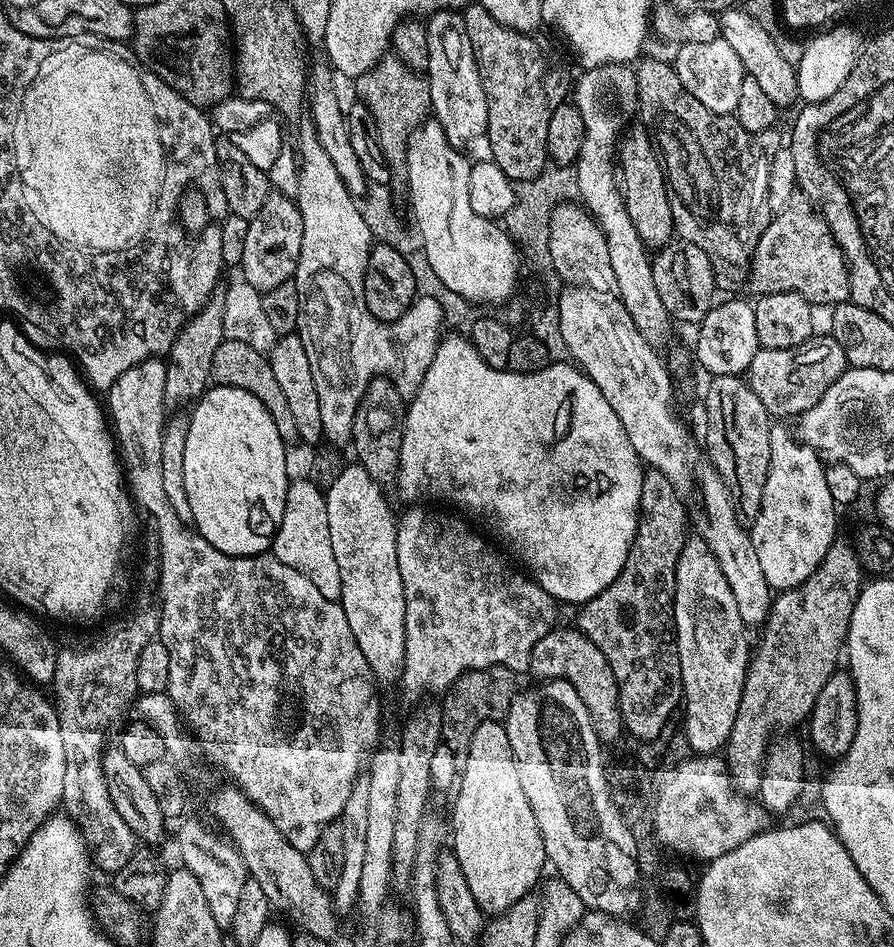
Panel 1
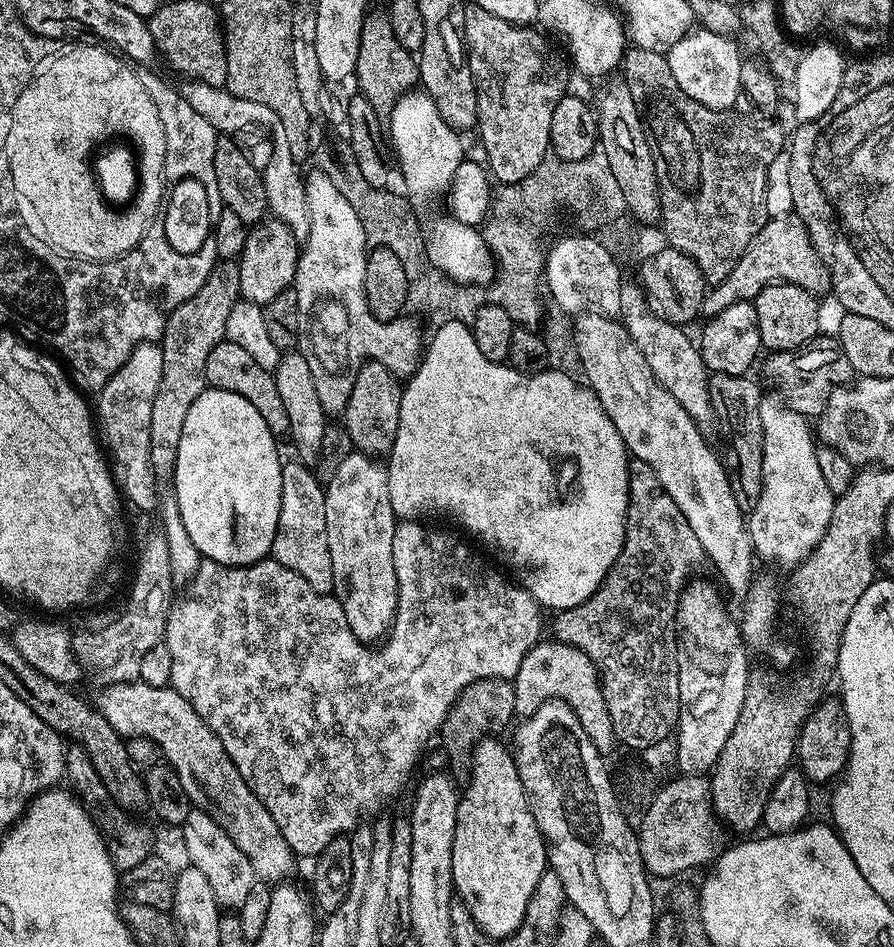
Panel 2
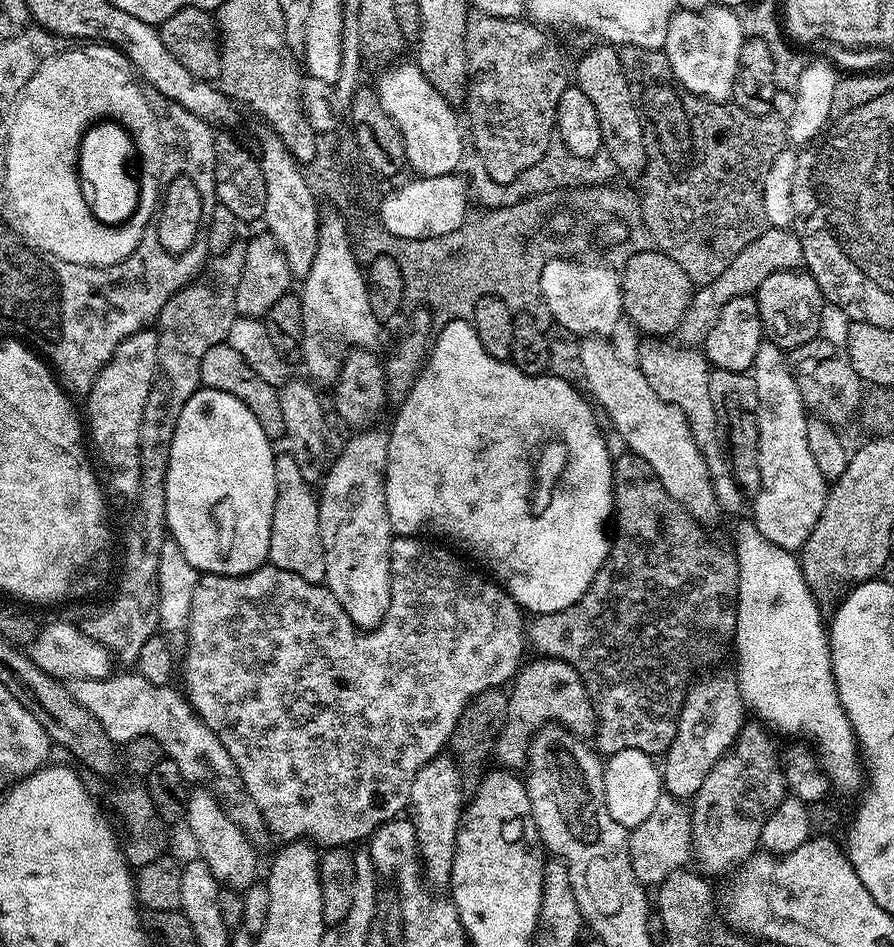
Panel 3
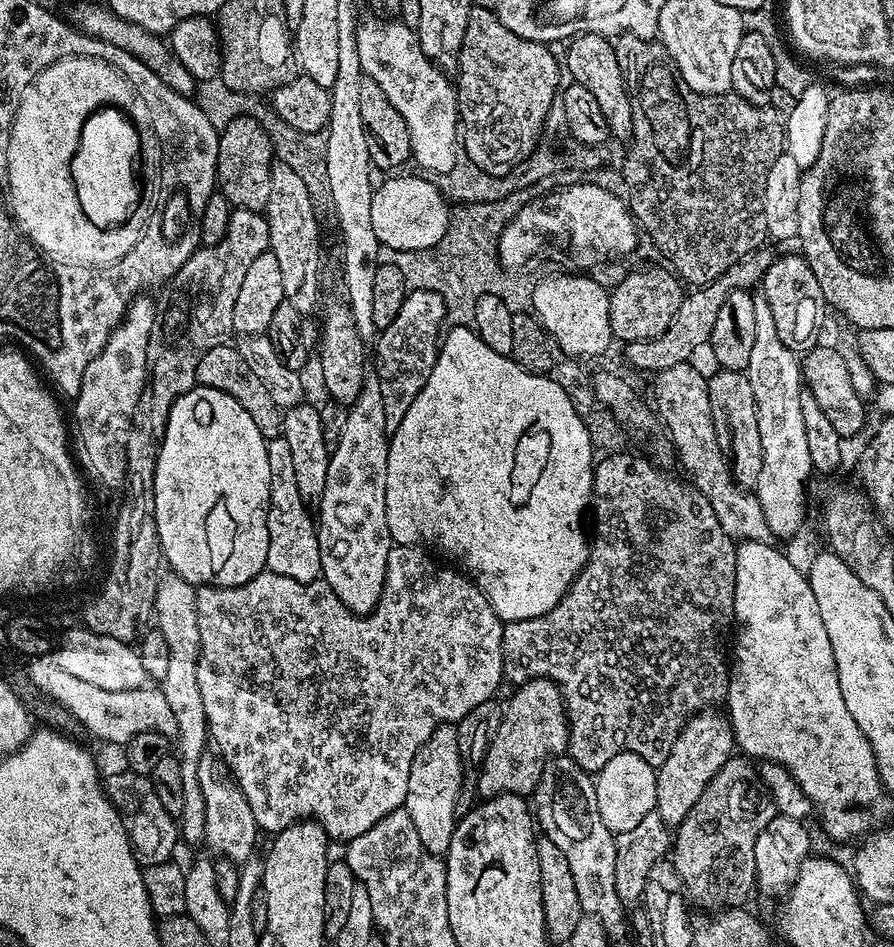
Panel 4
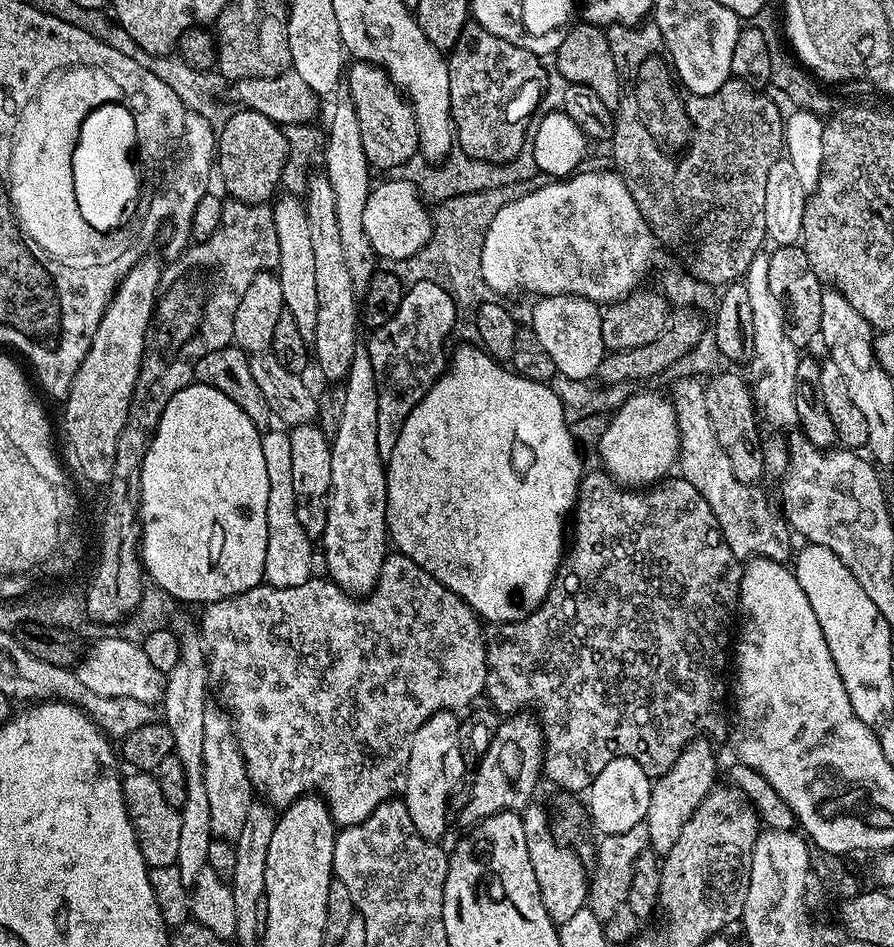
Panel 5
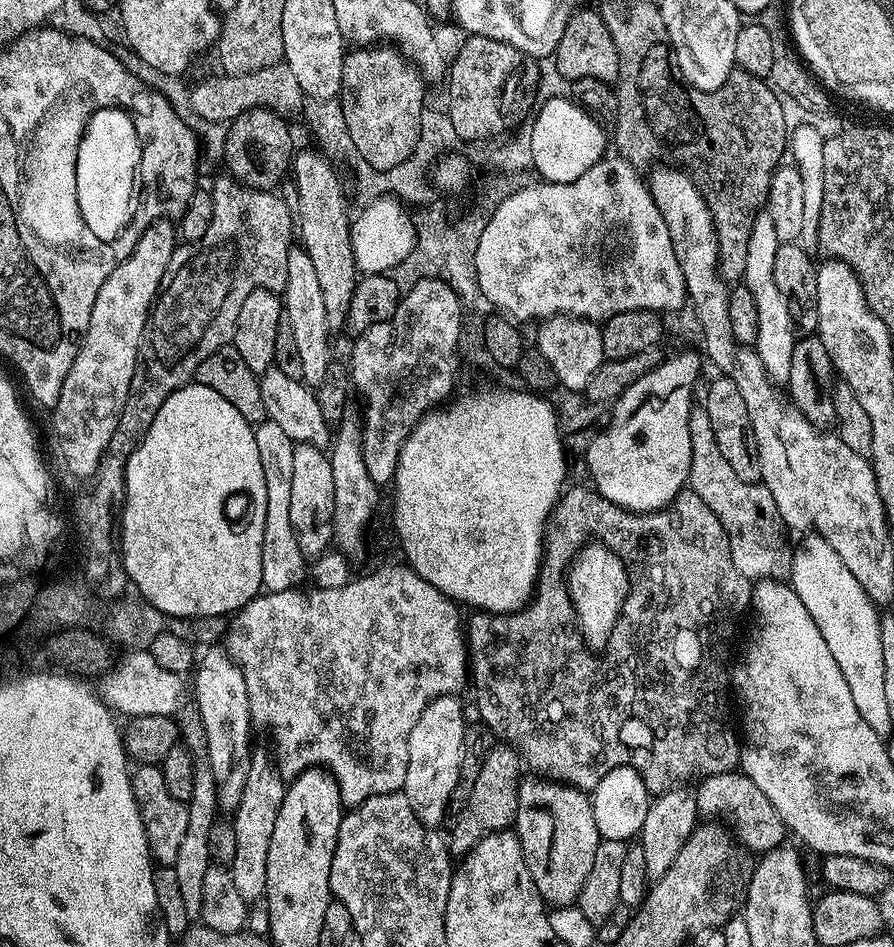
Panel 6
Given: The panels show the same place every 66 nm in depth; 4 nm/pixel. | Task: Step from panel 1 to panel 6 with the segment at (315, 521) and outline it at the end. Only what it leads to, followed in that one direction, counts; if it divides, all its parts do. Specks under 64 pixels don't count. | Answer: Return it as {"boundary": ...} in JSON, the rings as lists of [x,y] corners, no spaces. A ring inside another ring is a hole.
{"boundary":[[[273,420],[255,425],[254,442],[258,442],[258,458],[262,458],[262,478],[266,478],[266,526],[262,534],[262,588],[264,592],[281,592],[300,588],[306,580],[306,557],[294,538],[290,526],[290,485],[292,485],[296,444]]]}

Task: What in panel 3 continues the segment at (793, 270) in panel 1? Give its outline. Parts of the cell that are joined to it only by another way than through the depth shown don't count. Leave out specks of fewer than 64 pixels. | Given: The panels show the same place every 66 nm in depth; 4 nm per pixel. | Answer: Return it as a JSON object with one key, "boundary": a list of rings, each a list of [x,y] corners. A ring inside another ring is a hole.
{"boundary":[[[765,227],[763,234],[754,238],[754,242],[750,242],[746,246],[746,250],[742,250],[742,254],[738,254],[738,258],[734,258],[734,262],[730,262],[730,266],[726,266],[726,270],[722,270],[722,274],[718,274],[718,278],[714,282],[699,285],[693,291],[692,301],[686,310],[684,320],[680,323],[679,343],[684,346],[703,345],[710,330],[714,330],[715,324],[718,323],[718,314],[722,310],[722,306],[726,306],[726,302],[755,294],[758,286],[762,286],[762,282],[766,282],[766,278],[770,278],[770,274],[782,270],[796,270],[803,263],[802,246],[795,231],[788,228]]]}

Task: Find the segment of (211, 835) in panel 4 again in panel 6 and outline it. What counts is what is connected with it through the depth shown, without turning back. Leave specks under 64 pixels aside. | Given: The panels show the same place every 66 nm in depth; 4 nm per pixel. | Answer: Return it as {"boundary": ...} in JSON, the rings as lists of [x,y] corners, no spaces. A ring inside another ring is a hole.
{"boundary":[[[212,646],[205,652],[208,653],[199,657],[194,668],[194,707],[200,713],[200,721],[206,730],[206,758],[214,774],[218,802],[225,813],[228,811],[228,814],[232,814],[242,802],[242,790],[246,790],[246,774],[250,774],[254,725],[246,694],[246,678],[242,678],[242,670],[236,660],[223,646]]]}

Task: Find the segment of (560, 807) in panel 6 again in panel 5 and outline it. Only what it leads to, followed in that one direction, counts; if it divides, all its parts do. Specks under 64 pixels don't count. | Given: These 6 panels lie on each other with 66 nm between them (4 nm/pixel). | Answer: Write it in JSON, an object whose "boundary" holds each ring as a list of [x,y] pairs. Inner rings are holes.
{"boundary":[[[532,802],[523,809],[522,815],[526,830],[526,850],[530,850],[530,862],[534,866],[534,878],[538,878],[546,914],[550,914],[556,925],[562,925],[569,918],[574,918],[574,914],[578,914],[578,910],[582,910],[588,903],[589,869],[584,869],[574,849],[556,841],[557,833],[550,827],[550,812]]]}

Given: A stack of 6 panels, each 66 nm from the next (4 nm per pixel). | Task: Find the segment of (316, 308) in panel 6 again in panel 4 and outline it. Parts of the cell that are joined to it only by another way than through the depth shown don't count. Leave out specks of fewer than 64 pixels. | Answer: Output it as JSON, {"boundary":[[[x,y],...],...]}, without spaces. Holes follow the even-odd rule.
{"boundary":[[[281,162],[271,172],[269,201],[264,211],[270,230],[269,251],[281,267],[282,290],[288,303],[308,316],[320,296],[320,229],[322,224],[312,210],[310,195],[299,175]]]}

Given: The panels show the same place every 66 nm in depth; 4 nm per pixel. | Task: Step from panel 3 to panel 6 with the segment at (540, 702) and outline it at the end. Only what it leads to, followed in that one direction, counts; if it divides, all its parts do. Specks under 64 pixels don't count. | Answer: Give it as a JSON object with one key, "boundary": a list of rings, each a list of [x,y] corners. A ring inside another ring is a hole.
{"boundary":[[[497,743],[497,748],[489,747],[480,760],[478,778],[470,786],[467,798],[462,801],[460,813],[456,816],[456,825],[452,828],[452,837],[447,837],[446,843],[449,853],[453,857],[463,858],[468,851],[482,838],[486,838],[492,832],[502,832],[513,827],[518,806],[518,790],[522,773],[522,756],[515,747],[507,743]]]}

